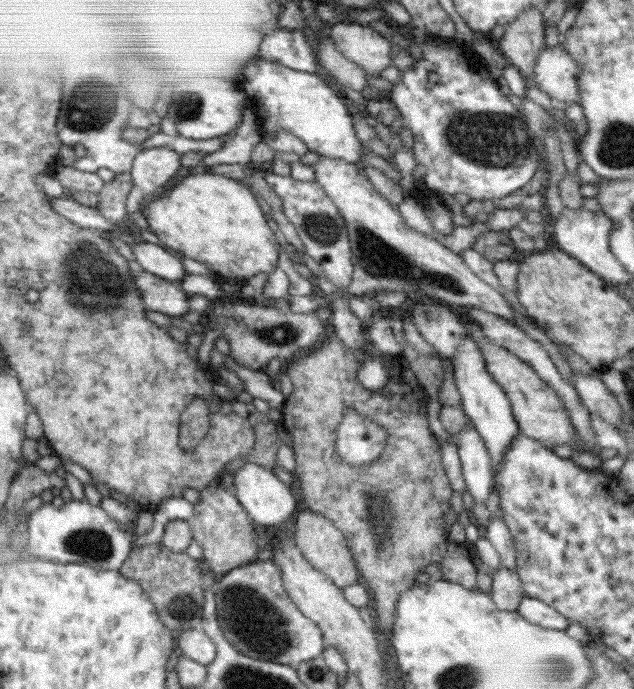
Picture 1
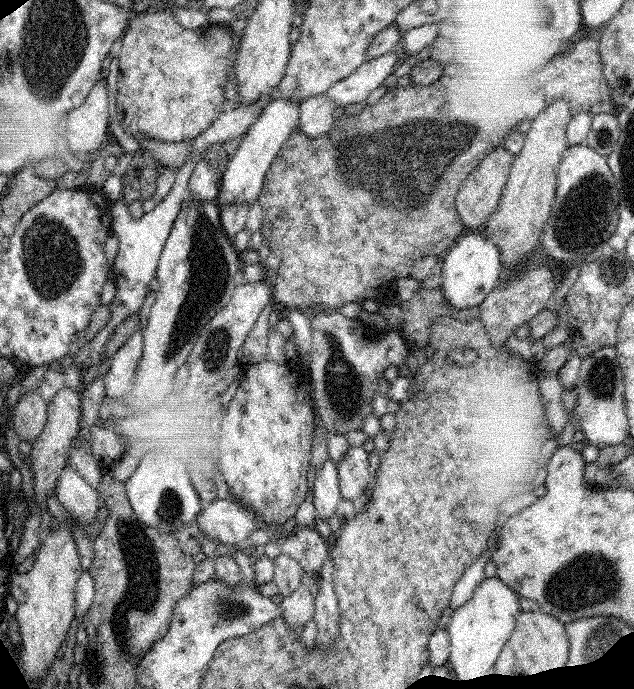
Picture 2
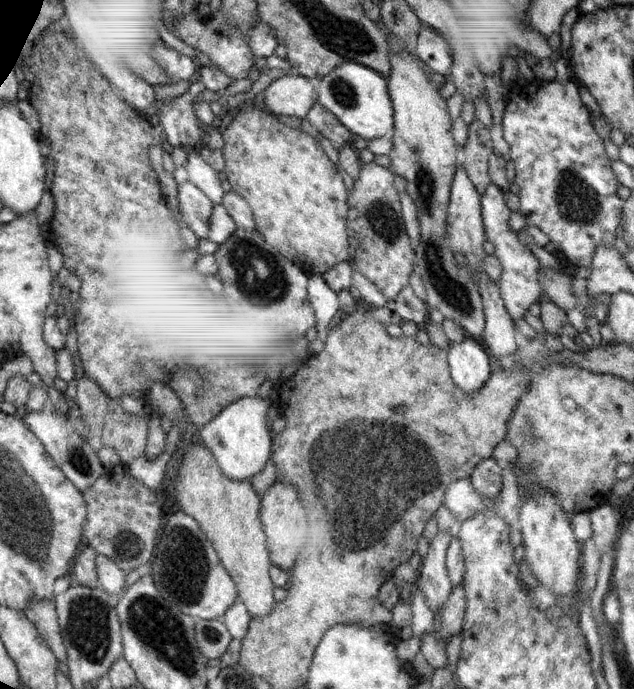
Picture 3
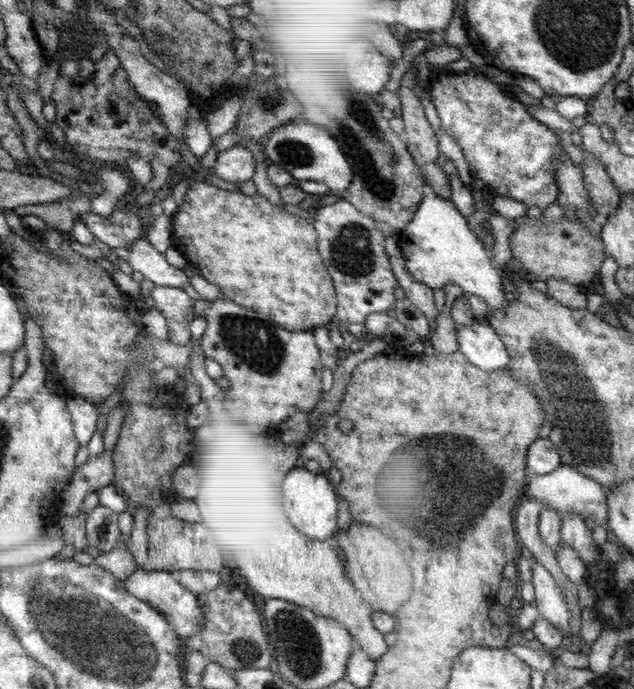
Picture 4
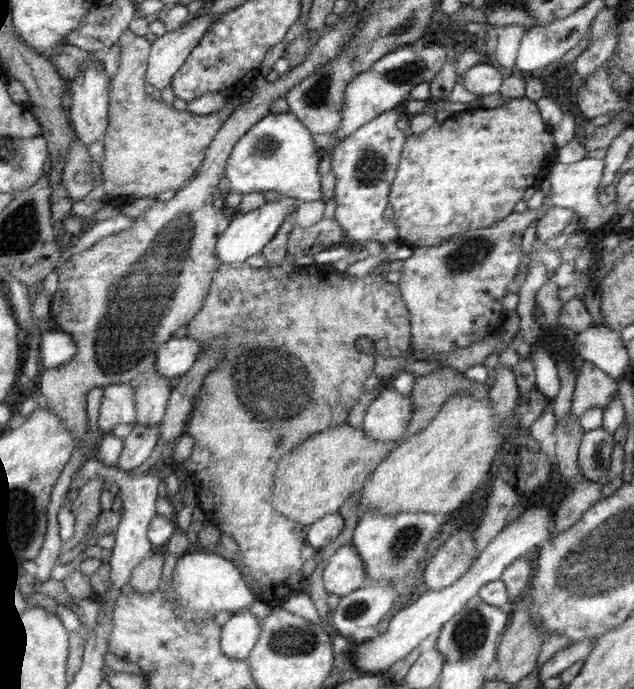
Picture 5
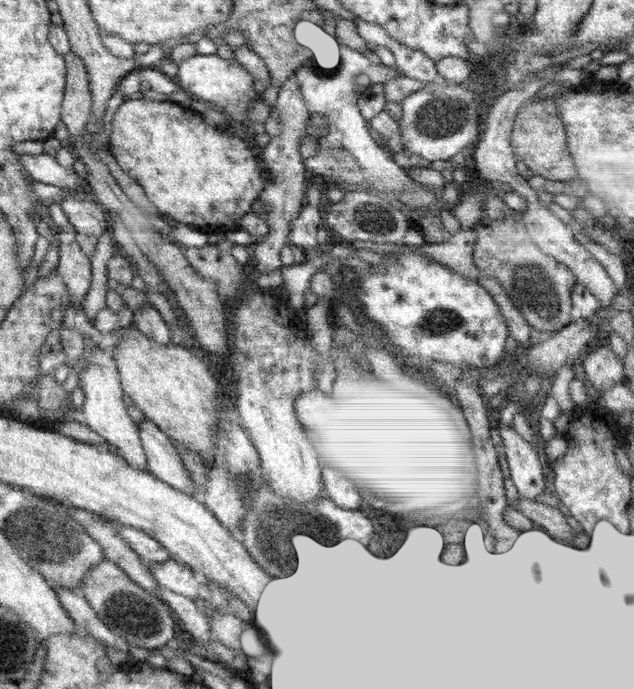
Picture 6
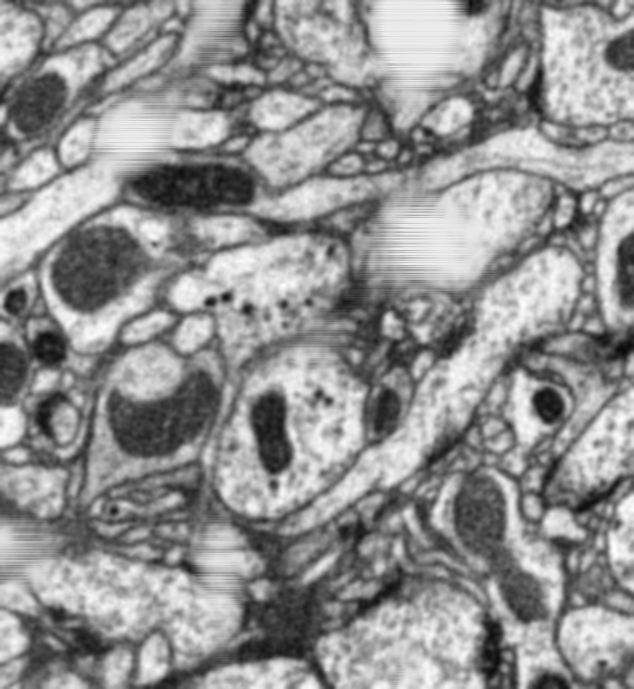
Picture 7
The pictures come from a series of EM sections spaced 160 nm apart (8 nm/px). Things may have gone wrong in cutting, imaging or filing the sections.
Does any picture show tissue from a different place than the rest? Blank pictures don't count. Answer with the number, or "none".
none

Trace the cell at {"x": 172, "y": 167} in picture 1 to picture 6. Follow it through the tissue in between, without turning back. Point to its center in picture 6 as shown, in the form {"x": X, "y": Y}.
{"x": 227, "y": 86}

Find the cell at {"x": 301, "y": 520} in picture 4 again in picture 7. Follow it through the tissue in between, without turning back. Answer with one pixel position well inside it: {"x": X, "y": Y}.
{"x": 191, "y": 333}

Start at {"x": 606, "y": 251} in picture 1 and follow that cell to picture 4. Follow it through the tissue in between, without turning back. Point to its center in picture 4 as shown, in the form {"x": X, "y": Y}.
{"x": 623, "y": 234}

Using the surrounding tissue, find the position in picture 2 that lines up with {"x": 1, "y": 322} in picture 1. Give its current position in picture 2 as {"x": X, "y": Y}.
{"x": 452, "y": 574}

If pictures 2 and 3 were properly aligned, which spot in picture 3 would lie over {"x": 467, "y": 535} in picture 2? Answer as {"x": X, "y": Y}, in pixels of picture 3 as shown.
{"x": 81, "y": 244}

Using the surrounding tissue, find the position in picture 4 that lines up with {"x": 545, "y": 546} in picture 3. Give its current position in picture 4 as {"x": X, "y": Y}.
{"x": 631, "y": 504}

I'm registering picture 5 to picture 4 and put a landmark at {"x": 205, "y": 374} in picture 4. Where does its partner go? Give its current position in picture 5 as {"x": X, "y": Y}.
{"x": 504, "y": 296}

